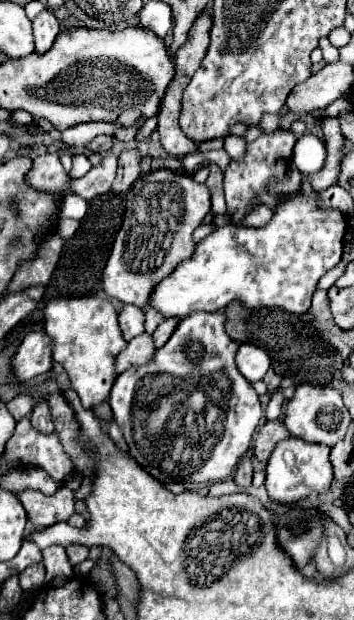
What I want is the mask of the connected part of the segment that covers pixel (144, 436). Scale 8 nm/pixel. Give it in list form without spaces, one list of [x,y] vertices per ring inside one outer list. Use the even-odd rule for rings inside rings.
[[[222,311],[192,313],[190,317],[182,319],[174,335],[168,339],[168,343],[162,349],[158,349],[154,361],[142,367],[126,369],[124,373],[118,375],[112,387],[108,403],[114,411],[114,421],[124,433],[130,455],[162,483],[170,483],[170,481],[214,483],[214,481],[228,479],[234,473],[238,461],[246,455],[252,435],[262,417],[262,405],[260,405],[258,393],[236,369],[234,355],[236,355],[238,343],[230,341],[230,337],[226,335],[224,321],[226,321],[226,315]],[[182,377],[194,379],[194,393],[188,393],[188,379],[182,379]],[[162,435],[166,441],[170,441],[170,447],[178,447],[178,453],[162,453]]]

